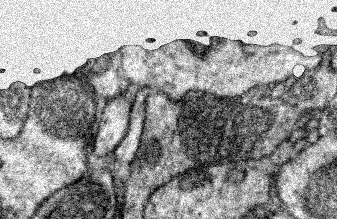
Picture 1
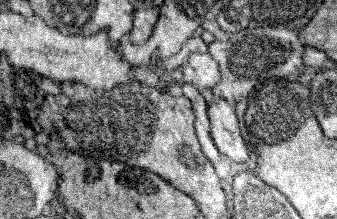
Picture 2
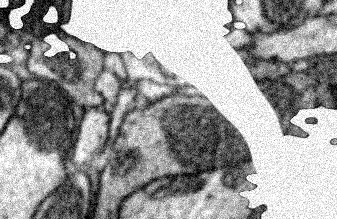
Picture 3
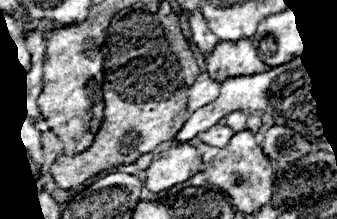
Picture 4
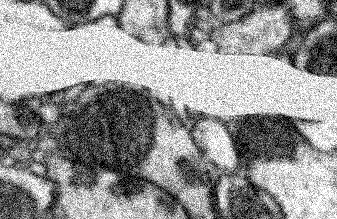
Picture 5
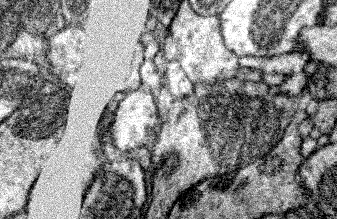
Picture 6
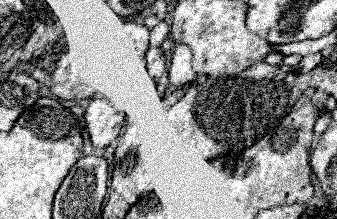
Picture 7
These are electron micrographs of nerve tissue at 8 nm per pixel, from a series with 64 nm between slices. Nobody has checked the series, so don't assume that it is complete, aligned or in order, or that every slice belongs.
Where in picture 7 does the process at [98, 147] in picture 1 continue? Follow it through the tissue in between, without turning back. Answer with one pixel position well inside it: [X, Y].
[104, 117]

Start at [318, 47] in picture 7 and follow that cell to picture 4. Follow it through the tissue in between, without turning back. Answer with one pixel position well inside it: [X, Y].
[203, 37]

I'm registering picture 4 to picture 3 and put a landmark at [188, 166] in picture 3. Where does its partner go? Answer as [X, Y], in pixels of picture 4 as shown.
[111, 90]

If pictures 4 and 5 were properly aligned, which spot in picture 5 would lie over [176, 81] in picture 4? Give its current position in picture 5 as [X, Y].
[141, 96]

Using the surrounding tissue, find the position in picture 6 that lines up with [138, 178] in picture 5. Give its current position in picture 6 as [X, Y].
[215, 176]

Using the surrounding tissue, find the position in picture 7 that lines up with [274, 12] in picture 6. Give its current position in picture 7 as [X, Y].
[299, 2]

